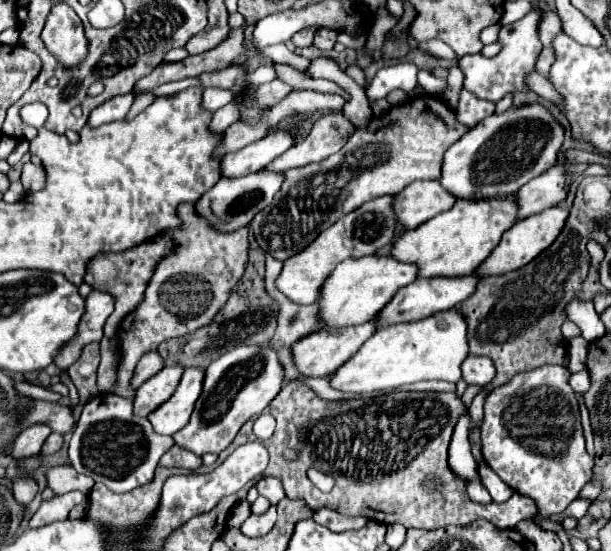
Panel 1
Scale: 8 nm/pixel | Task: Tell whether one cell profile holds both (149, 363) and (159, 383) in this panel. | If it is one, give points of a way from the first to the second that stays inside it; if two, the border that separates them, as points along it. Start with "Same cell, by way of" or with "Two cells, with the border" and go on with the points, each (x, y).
Two cells, with the border (135, 391), (148, 378), (162, 370), (165, 365)

